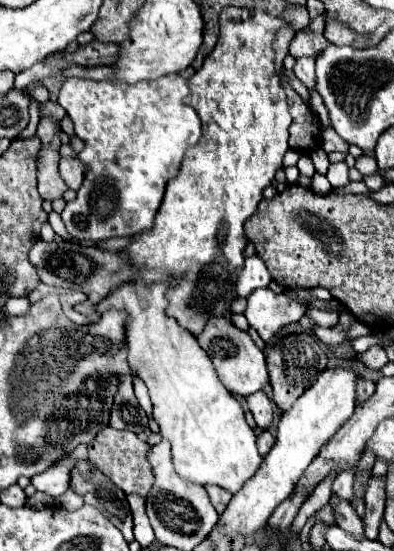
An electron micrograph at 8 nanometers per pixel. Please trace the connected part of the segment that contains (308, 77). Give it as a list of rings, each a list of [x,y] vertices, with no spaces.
[[[304,56],[296,60],[294,74],[306,84],[306,88],[314,88],[314,58]]]

